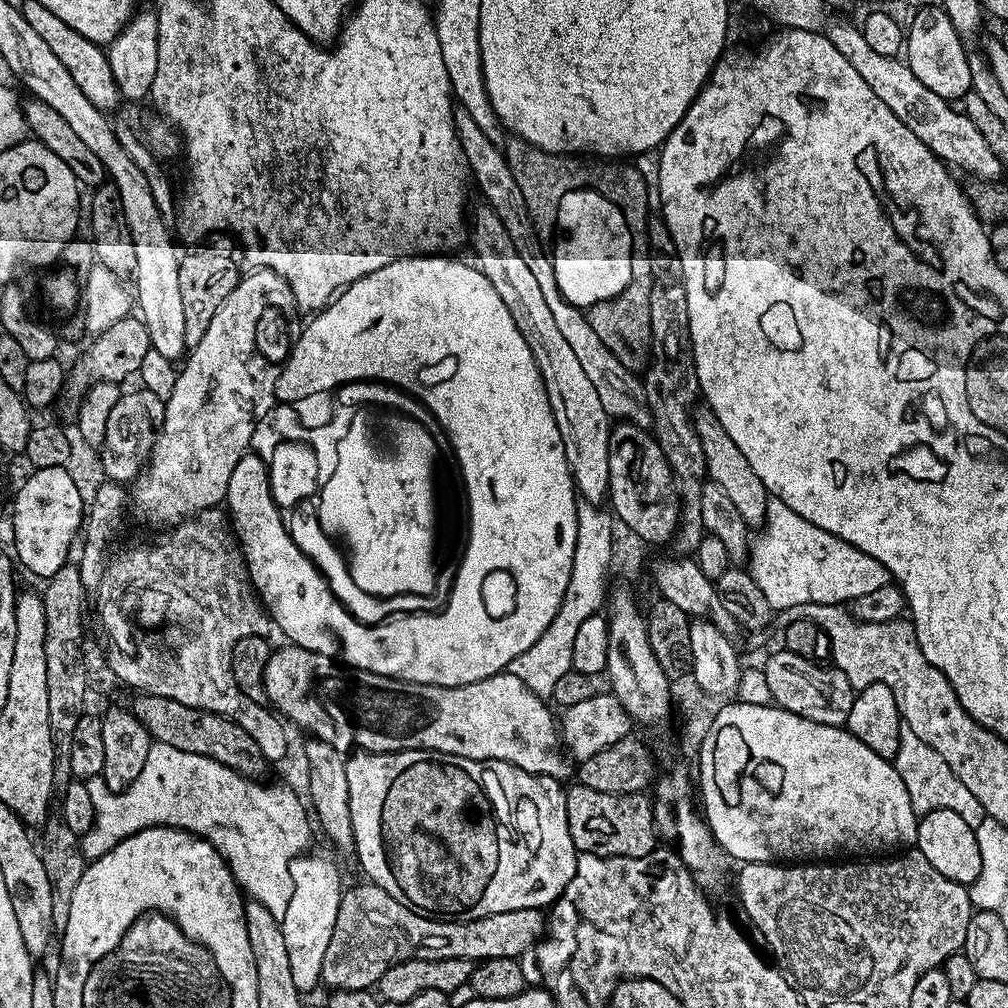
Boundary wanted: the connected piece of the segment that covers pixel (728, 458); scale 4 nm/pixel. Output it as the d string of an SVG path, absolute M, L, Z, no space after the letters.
M697 407L694 419L696 433L702 442L702 454L706 458L707 479L718 482L718 486L722 486L722 490L726 490L726 495L734 501L738 514L742 514L742 518L749 526L763 525L770 503L766 486L760 481L758 474L754 474L750 462L746 462L742 450L738 450L738 446L734 446L734 438L730 438L730 434L726 434L726 430L722 430L722 422L718 422L718 418L713 414L711 408Z

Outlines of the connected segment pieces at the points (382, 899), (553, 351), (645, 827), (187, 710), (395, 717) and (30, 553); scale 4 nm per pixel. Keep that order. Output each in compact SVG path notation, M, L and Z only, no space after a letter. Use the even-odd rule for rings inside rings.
M363 882L353 888L343 889L338 918L334 918L334 934L330 934L330 946L326 946L326 958L322 958L323 987L328 990L368 990L390 970L399 960L441 960L442 958L462 958L479 962L490 958L519 958L523 952L546 932L546 916L539 908L510 910L502 914L490 914L486 918L473 920L441 920L429 918L402 906L386 890L377 884Z
M480 206L473 216L471 213L470 244L471 240L476 251L476 267L490 278L502 302L506 302L506 310L510 310L518 330L522 330L522 338L526 338L526 346L530 346L530 354L534 354L534 362L538 362L538 370L550 398L550 410L554 410L554 422L558 422L558 434L562 434L576 491L590 503L603 505L609 499L610 438L613 430L610 417L606 410L602 410L602 402L590 383L590 377L582 371L578 357L554 323L554 313L550 311L534 274L526 267L522 254L514 250L514 242L510 234L506 234L502 218L498 218L492 208Z
M573 784L566 792L566 818L577 853L642 858L654 851L658 844L656 814L653 801L647 800L644 792L602 794L602 790L590 790L585 784Z
M140 694L130 704L130 711L146 726L146 730L157 744L174 746L174 750L186 750L186 754L202 754L230 766L238 774L249 778L259 777L259 772L266 767L264 755L258 750L254 738L242 730L230 718L219 716L213 712L204 712L194 706L182 706L182 702L174 702L174 698L162 698Z
M291 642L283 645L285 648L277 647L272 653L272 657L266 662L266 674L264 675L264 685L268 694L267 703L285 721L297 724L300 728L305 728L308 734L322 742L330 742L330 746L334 746L342 754L351 753L353 750L363 750L366 752L401 752L407 748L431 748L434 752L445 752L446 754L454 754L462 758L470 758L471 760L501 760L502 762L510 762L514 766L518 766L522 770L526 770L535 776L548 776L551 780L567 781L568 775L573 775L574 764L570 759L567 751L562 747L562 733L558 727L557 717L552 717L552 712L547 708L545 697L534 694L534 690L530 690L526 686L526 682L522 682L522 678L515 676L510 670L505 670L494 674L490 678L486 678L482 682L470 682L466 686L454 686L447 688L446 686L434 686L433 684L412 684L408 680L395 680L389 676L382 674L374 674L373 672L364 672L360 668L350 668L343 663L337 662L333 657L323 656L314 650L306 650L299 648L297 644Z
M67 467L35 469L25 485L15 490L14 497L12 536L16 539L14 556L19 567L21 564L22 567L29 568L41 578L58 574L58 570L69 563L68 551L81 535L86 517L86 505L78 494Z

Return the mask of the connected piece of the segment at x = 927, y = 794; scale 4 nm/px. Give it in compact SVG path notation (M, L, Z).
M906 723L900 725L900 741L898 742L898 754L894 761L898 774L902 782L906 782L906 794L910 794L910 802L914 806L917 814L933 812L934 810L954 810L954 814L962 814L966 826L977 828L984 819L986 813L982 802L958 782L958 774L946 766L946 761L942 759L942 754L934 750L934 746L926 746L914 730Z

